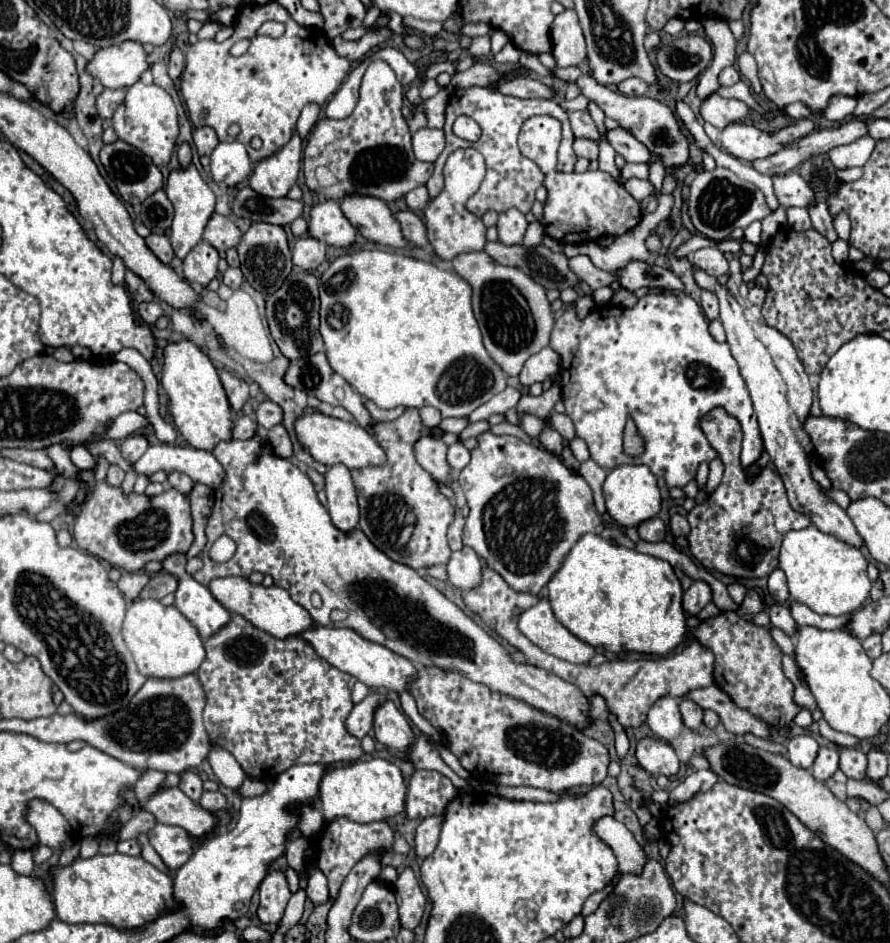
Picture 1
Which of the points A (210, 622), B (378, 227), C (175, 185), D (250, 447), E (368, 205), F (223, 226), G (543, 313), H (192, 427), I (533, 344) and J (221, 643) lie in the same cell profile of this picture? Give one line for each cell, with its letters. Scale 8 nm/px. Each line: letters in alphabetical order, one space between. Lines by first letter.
A
B E
C
D
F
G I
H
J

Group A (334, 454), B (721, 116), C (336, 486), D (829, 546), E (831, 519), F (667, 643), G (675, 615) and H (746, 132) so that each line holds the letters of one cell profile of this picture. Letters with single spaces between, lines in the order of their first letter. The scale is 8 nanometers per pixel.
A
B
C
D
E
F G
H

